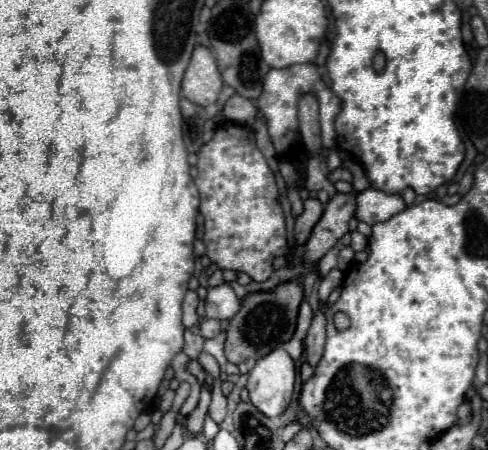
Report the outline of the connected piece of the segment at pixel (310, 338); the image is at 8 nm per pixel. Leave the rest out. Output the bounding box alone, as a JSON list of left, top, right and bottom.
[306,313,326,367]

